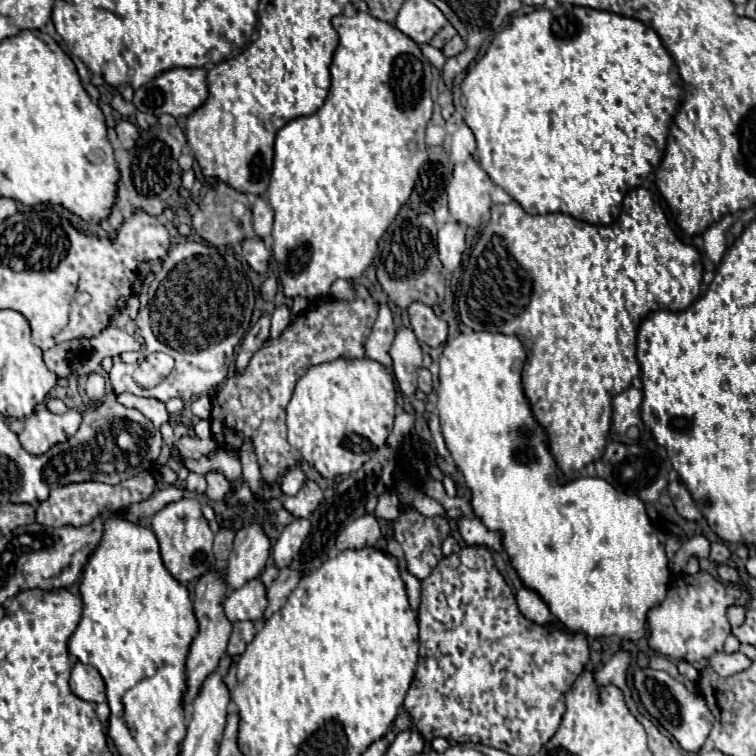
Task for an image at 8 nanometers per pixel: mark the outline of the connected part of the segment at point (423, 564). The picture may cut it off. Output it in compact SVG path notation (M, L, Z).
M403 510L401 518L395 520L393 536L403 546L407 570L415 578L427 578L439 564L443 558L441 544L449 532L447 518L425 518L417 510Z

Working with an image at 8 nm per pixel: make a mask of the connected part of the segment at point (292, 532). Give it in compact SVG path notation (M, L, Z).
M297 518L283 528L277 544L273 546L273 560L277 568L285 568L291 564L295 554L299 554L299 548L303 546L303 540L307 538L309 530L311 524L305 518Z

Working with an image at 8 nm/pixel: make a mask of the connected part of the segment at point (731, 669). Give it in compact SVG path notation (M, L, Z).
M717 652L713 654L707 664L719 674L719 676L733 676L737 672L743 672L751 666L751 660L741 654L741 652L735 652L735 654L725 654L725 652Z

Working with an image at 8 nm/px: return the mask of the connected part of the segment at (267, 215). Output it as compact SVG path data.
M255 198L253 206L251 206L251 212L253 212L253 228L255 228L255 234L261 240L265 240L267 236L271 236L273 210L269 208L269 204L267 204L265 198Z

